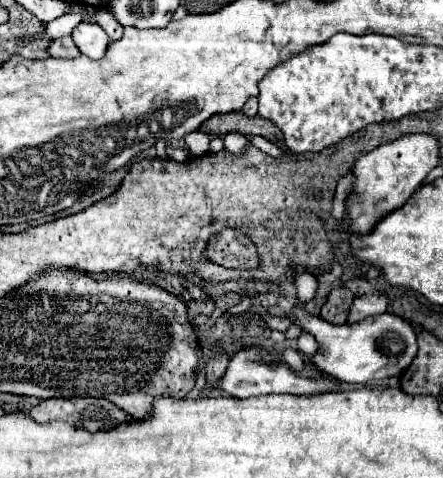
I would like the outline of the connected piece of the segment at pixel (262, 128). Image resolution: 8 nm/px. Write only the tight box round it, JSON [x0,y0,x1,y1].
[199,112,283,144]

